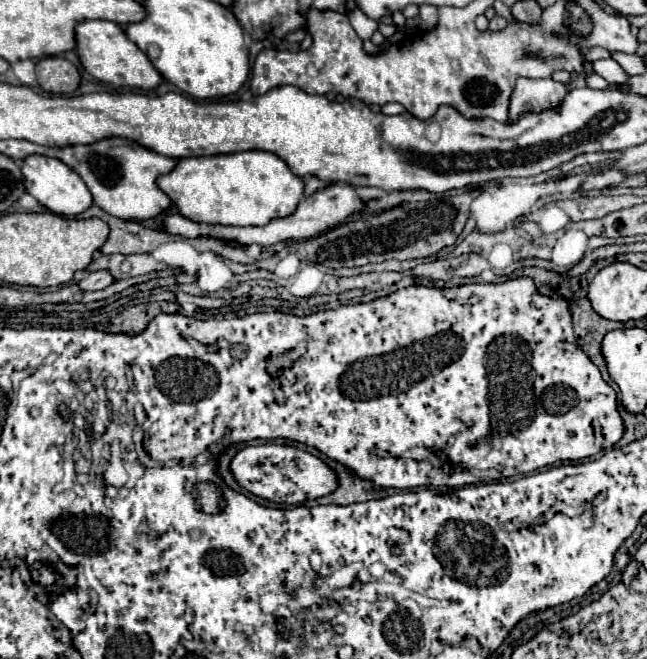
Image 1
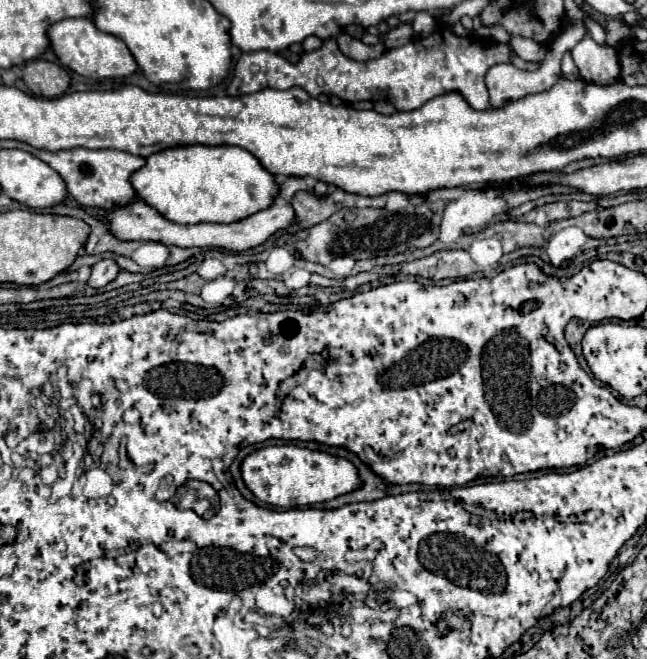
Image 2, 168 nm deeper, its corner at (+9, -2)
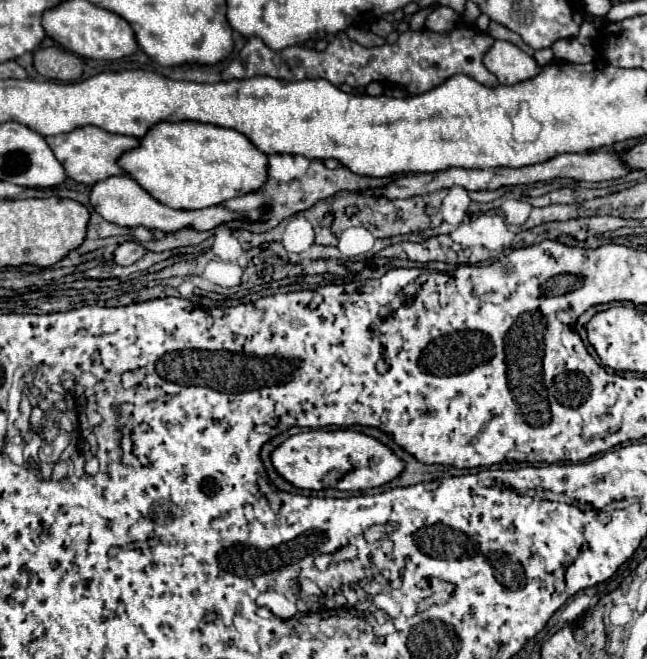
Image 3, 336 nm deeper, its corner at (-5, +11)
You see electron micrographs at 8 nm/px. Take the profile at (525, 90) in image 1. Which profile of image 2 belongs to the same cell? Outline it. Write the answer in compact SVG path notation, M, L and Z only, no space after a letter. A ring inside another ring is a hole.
M572 19L572 23L564 29L564 33L560 37L556 37L552 41L552 45L548 47L548 53L544 57L544 61L540 63L540 67L536 71L520 71L516 69L512 63L502 63L502 65L494 65L488 69L484 81L486 81L486 87L488 87L488 93L490 93L490 105L492 107L502 107L506 101L516 101L516 99L522 99L526 97L528 93L540 93L540 91L546 91L550 89L558 79L560 79L560 63L562 63L562 55L566 51L570 51L580 39L584 39L588 35L582 19Z

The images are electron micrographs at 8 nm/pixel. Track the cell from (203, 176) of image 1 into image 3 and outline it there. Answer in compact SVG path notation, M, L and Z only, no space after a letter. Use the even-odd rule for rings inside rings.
M160 122L140 140L140 146L122 154L120 166L158 202L200 210L262 188L268 180L268 156L244 134L202 122Z

